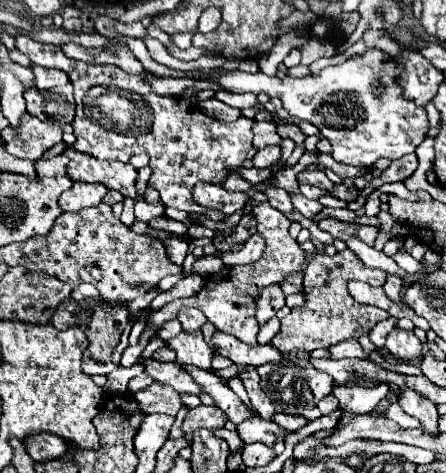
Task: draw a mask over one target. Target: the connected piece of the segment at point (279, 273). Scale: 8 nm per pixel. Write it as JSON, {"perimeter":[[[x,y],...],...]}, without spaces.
{"perimeter":[[[261,203],[259,207],[253,209],[253,215],[259,221],[257,231],[261,231],[261,237],[265,237],[265,243],[267,243],[263,257],[255,265],[223,267],[217,275],[209,277],[205,287],[199,293],[195,293],[193,297],[177,299],[177,301],[167,303],[159,311],[151,311],[147,321],[151,325],[155,325],[155,329],[159,329],[163,321],[173,319],[173,313],[177,313],[181,307],[197,307],[207,317],[207,321],[213,323],[221,333],[229,333],[229,335],[233,335],[233,337],[237,337],[237,339],[241,339],[249,345],[257,345],[259,325],[257,325],[257,319],[255,319],[255,303],[257,303],[257,297],[261,295],[261,289],[271,285],[271,283],[279,283],[287,275],[303,269],[305,253],[297,245],[297,241],[289,237],[291,221],[281,211],[273,209],[269,203]]]}

